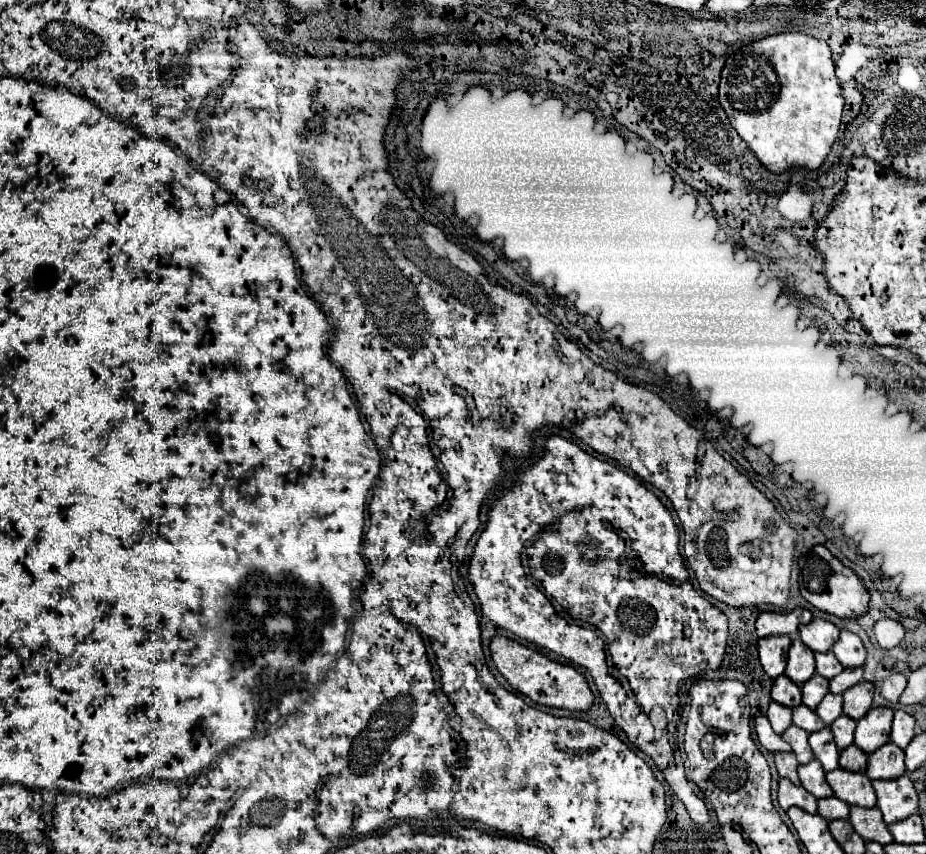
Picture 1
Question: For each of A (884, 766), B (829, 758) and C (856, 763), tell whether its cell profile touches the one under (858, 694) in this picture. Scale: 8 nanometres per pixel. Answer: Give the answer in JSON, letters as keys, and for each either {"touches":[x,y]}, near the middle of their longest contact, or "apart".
{"A":"apart","B":"apart","C":"apart"}

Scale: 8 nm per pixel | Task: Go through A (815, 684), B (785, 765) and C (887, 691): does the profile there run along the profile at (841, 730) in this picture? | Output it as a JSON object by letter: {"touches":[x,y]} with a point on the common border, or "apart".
{"A":"apart","B":"apart","C":"apart"}

